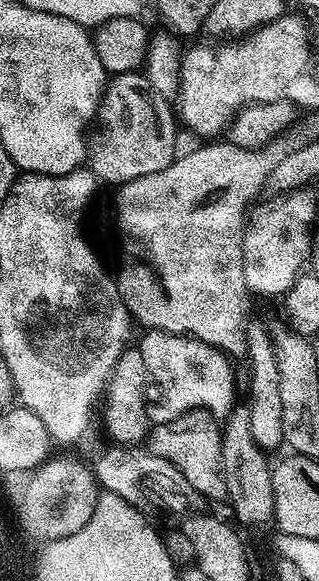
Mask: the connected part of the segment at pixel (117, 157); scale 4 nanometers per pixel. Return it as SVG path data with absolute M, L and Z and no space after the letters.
M141 72L113 74L106 82L106 89L101 93L86 133L90 172L99 182L111 181L114 187L121 187L125 181L164 171L164 167L171 165L176 156L174 119L176 123L171 102L159 100L150 81Z

